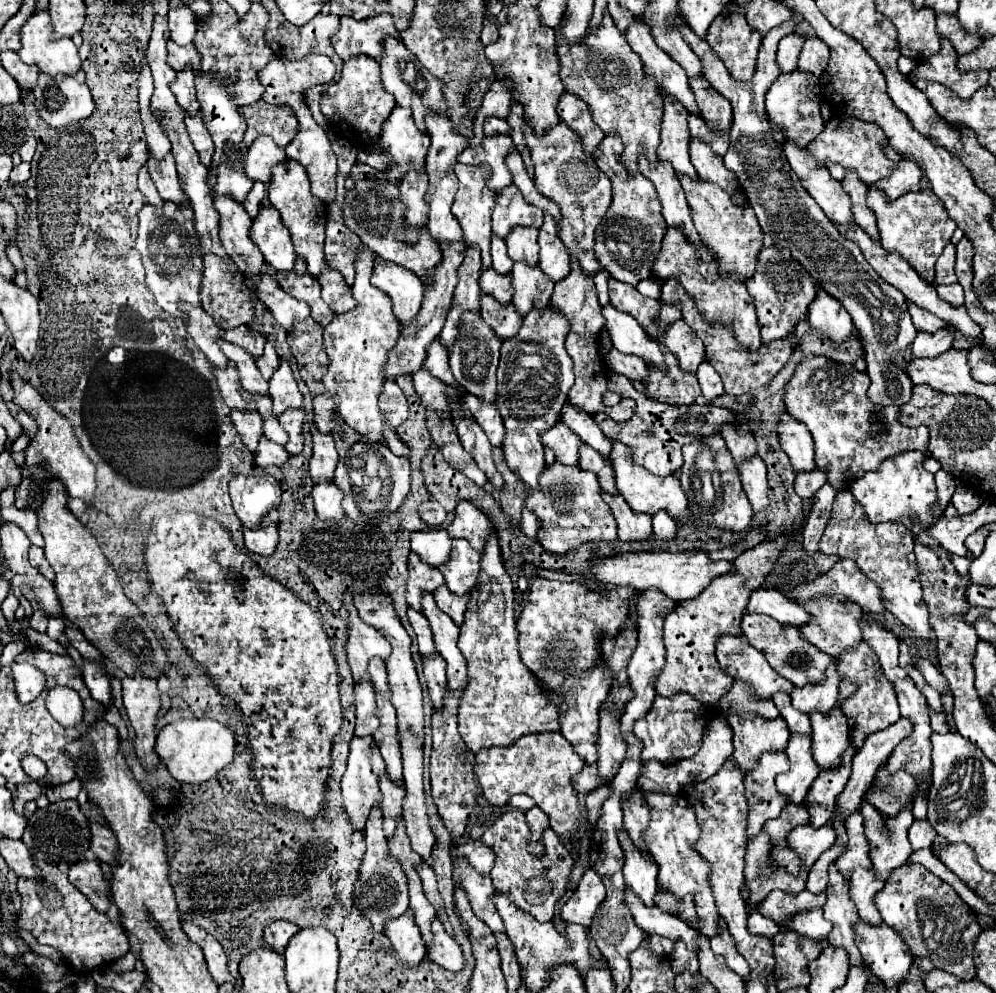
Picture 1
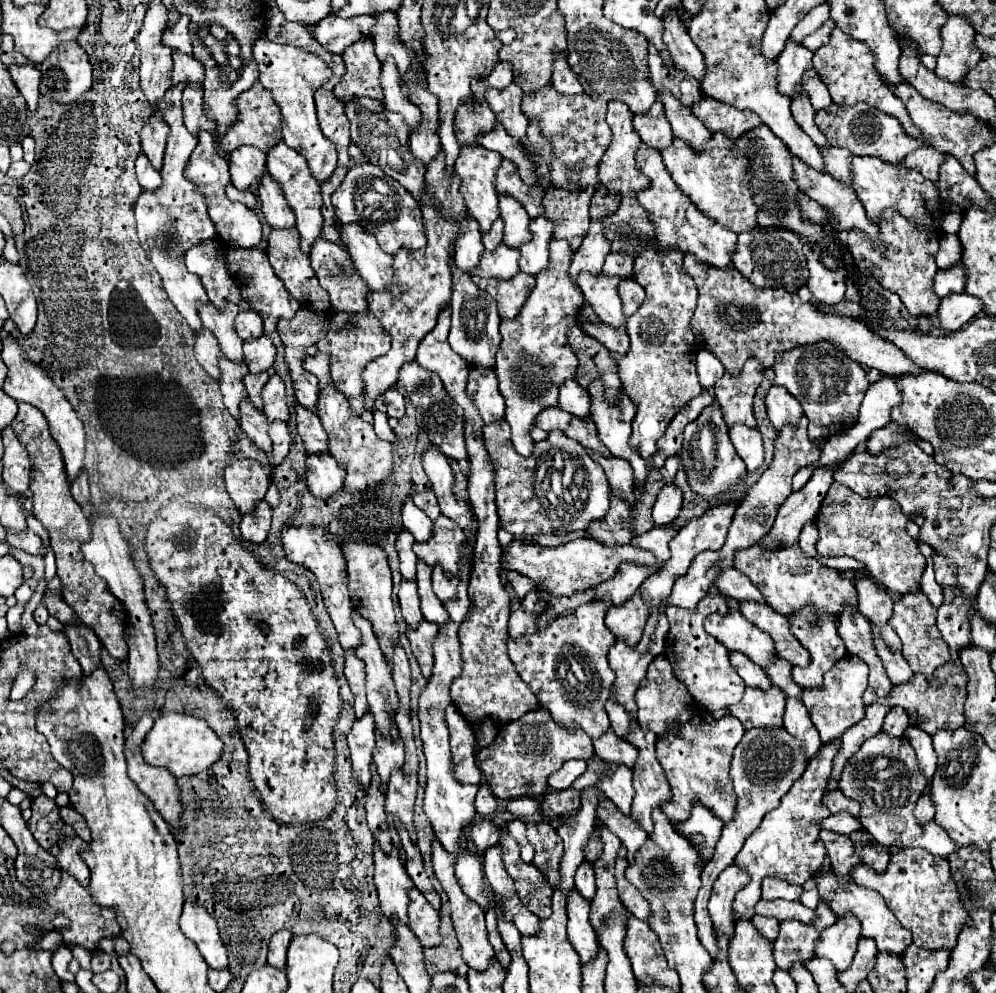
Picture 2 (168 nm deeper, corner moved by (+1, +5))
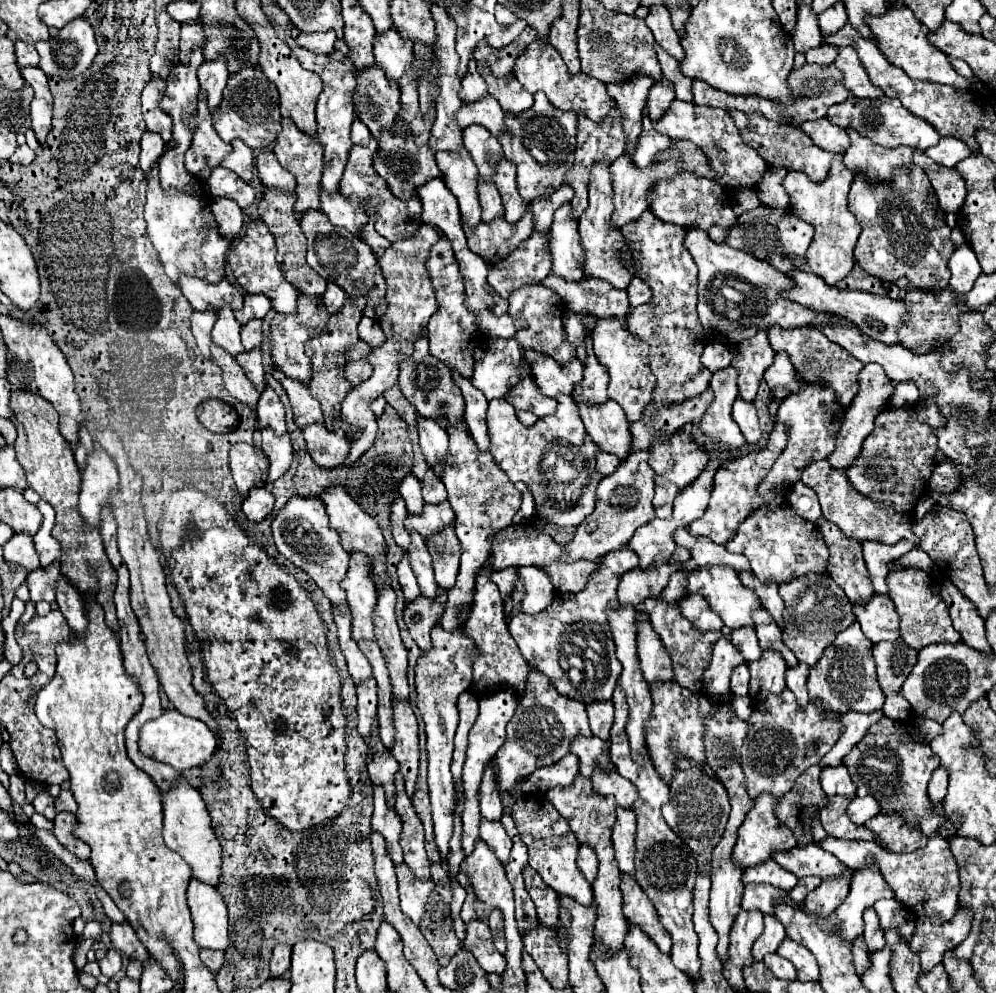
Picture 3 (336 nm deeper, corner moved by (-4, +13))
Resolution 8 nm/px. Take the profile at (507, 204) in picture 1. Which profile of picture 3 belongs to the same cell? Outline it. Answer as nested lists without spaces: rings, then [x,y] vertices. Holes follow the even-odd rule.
[[[535,94],[535,104],[521,112],[509,114],[505,112],[505,126],[507,132],[501,132],[497,140],[503,146],[505,158],[509,158],[517,166],[517,190],[519,194],[531,202],[537,196],[547,192],[547,186],[561,186],[567,170],[573,166],[575,154],[575,136],[577,136],[577,114],[557,110],[545,94]],[[529,148],[545,148],[545,164],[539,164],[531,154]]]

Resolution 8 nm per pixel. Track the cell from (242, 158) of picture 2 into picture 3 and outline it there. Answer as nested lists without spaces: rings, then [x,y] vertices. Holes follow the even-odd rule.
[[[239,140],[231,142],[231,146],[233,146],[231,154],[225,156],[225,160],[223,160],[221,166],[227,168],[227,170],[231,170],[231,172],[235,172],[241,180],[249,182],[253,178],[255,152],[245,142],[239,142]]]

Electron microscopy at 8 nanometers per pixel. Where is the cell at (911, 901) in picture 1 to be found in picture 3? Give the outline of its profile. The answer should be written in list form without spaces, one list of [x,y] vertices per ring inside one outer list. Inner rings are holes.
[[[827,836],[819,842],[819,846],[833,856],[839,858],[847,868],[857,870],[865,866],[865,858],[873,856],[875,864],[879,866],[885,882],[893,888],[895,898],[901,900],[903,906],[911,908],[913,914],[941,914],[945,920],[951,918],[957,910],[957,892],[959,892],[959,874],[957,874],[957,862],[951,854],[949,842],[941,836],[935,836],[929,840],[929,844],[921,850],[909,852],[909,854],[895,854],[885,848],[881,848],[877,842],[851,842],[851,840],[839,840]]]

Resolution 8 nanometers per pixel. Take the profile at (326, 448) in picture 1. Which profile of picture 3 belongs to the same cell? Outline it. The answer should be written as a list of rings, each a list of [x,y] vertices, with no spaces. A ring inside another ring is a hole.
[[[273,366],[273,376],[275,380],[281,382],[283,390],[287,392],[289,400],[291,400],[291,408],[293,408],[293,416],[295,416],[295,424],[299,428],[307,426],[307,424],[315,424],[315,422],[323,422],[323,414],[321,414],[321,406],[315,398],[311,398],[307,386],[303,386],[301,382],[287,378],[283,374],[283,370],[279,370],[277,366]]]

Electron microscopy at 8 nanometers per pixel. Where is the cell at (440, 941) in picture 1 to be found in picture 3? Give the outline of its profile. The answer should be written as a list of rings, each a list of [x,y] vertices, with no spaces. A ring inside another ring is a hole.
[[[407,864],[395,866],[395,874],[397,874],[397,882],[399,882],[401,910],[419,926],[421,916],[425,912],[425,904],[429,902],[429,896],[435,886],[431,880],[419,880],[415,874],[411,874]]]

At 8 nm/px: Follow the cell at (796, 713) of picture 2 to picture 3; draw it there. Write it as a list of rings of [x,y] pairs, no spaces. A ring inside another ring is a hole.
[[[799,662],[797,666],[787,670],[787,686],[795,694],[799,706],[805,706],[809,702],[809,696],[807,696],[807,676],[809,676],[809,666],[805,662]]]

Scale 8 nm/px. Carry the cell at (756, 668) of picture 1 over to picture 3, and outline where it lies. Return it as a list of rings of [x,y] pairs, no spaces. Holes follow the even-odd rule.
[[[707,566],[707,568],[691,570],[691,574],[687,576],[685,590],[687,590],[687,594],[701,594],[709,602],[711,610],[717,612],[721,616],[723,624],[731,630],[741,628],[741,626],[753,626],[751,610],[761,608],[757,594],[753,594],[753,590],[749,590],[741,584],[739,576],[735,574],[735,570],[731,566]]]

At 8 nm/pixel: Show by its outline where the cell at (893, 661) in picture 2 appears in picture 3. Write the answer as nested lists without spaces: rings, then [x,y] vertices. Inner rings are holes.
[[[873,594],[865,604],[853,604],[861,630],[871,642],[895,640],[899,636],[899,614],[887,594]]]

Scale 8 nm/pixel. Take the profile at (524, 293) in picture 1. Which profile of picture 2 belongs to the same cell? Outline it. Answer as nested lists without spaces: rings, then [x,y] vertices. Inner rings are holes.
[[[538,216],[530,222],[530,230],[534,234],[532,242],[520,246],[520,270],[536,276],[544,270],[548,270],[548,244],[550,244],[550,222],[546,218]]]

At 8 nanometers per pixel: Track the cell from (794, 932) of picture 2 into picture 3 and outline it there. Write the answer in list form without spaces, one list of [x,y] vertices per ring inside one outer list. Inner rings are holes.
[[[847,868],[847,872],[839,878],[827,878],[821,882],[819,888],[815,888],[807,898],[805,898],[805,906],[807,912],[815,912],[817,916],[827,916],[831,914],[849,894],[849,884],[851,884],[851,868]]]

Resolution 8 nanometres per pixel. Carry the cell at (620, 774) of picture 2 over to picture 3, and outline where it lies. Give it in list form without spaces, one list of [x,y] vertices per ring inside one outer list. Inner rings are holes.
[[[577,736],[577,738],[573,738],[571,754],[575,754],[579,758],[579,772],[583,776],[591,776],[593,774],[595,762],[607,764],[607,770],[613,768],[611,758],[603,754],[603,748],[605,748],[605,742],[601,738],[595,738],[595,736],[589,736],[589,738]]]

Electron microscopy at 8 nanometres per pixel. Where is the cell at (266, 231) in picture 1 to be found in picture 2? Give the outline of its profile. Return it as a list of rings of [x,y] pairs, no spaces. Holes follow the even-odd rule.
[[[264,176],[260,182],[260,208],[264,214],[264,220],[272,230],[290,230],[294,228],[294,214],[288,206],[288,202],[282,198],[282,190],[278,182],[274,182],[270,176]]]

